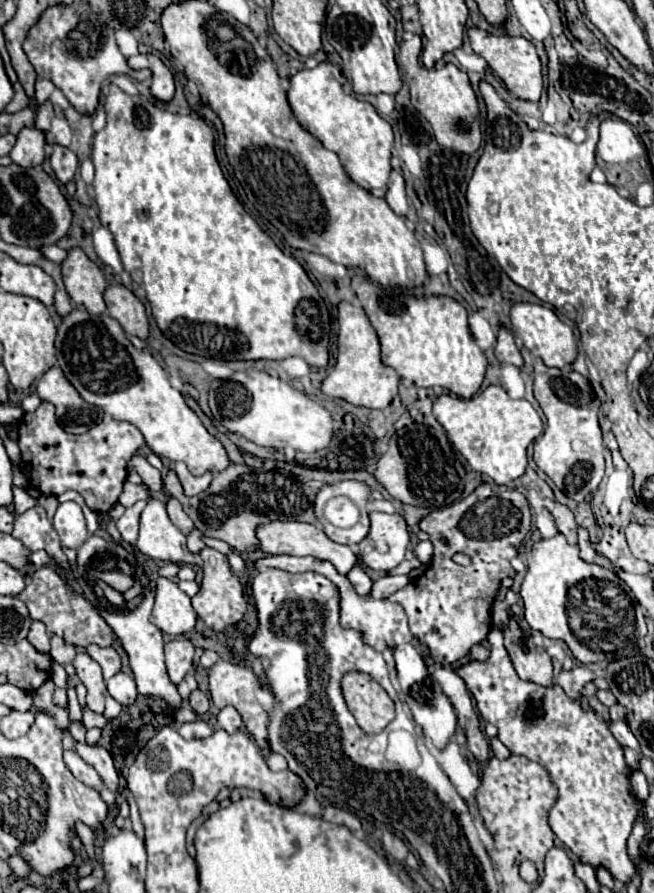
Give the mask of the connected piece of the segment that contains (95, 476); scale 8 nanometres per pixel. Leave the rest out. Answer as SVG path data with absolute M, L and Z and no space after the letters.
M42 401L34 413L26 413L18 421L18 433L24 473L30 485L40 489L42 495L56 497L68 489L78 491L88 507L98 513L106 513L116 505L126 481L126 465L146 445L142 433L132 423L110 417L90 429L90 433L70 435L56 423L54 405L48 401Z

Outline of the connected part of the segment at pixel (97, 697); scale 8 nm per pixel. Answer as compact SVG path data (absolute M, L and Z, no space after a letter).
M78 653L76 659L72 661L76 675L88 689L86 695L86 705L94 713L104 713L104 699L106 699L106 683L102 679L102 669L100 665L88 655L88 653Z

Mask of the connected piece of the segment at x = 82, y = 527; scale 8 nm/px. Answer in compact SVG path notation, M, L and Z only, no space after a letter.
M68 501L60 503L54 515L54 529L60 535L62 547L78 549L82 541L86 541L88 531L86 531L86 521L82 515L82 509L78 503Z

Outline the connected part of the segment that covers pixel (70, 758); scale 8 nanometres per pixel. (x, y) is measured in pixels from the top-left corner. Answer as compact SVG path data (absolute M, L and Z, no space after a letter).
M64 751L64 761L68 765L68 769L74 773L74 777L78 781L82 781L84 785L90 785L92 789L102 789L102 779L98 777L98 773L94 771L94 767L90 767L76 751Z

